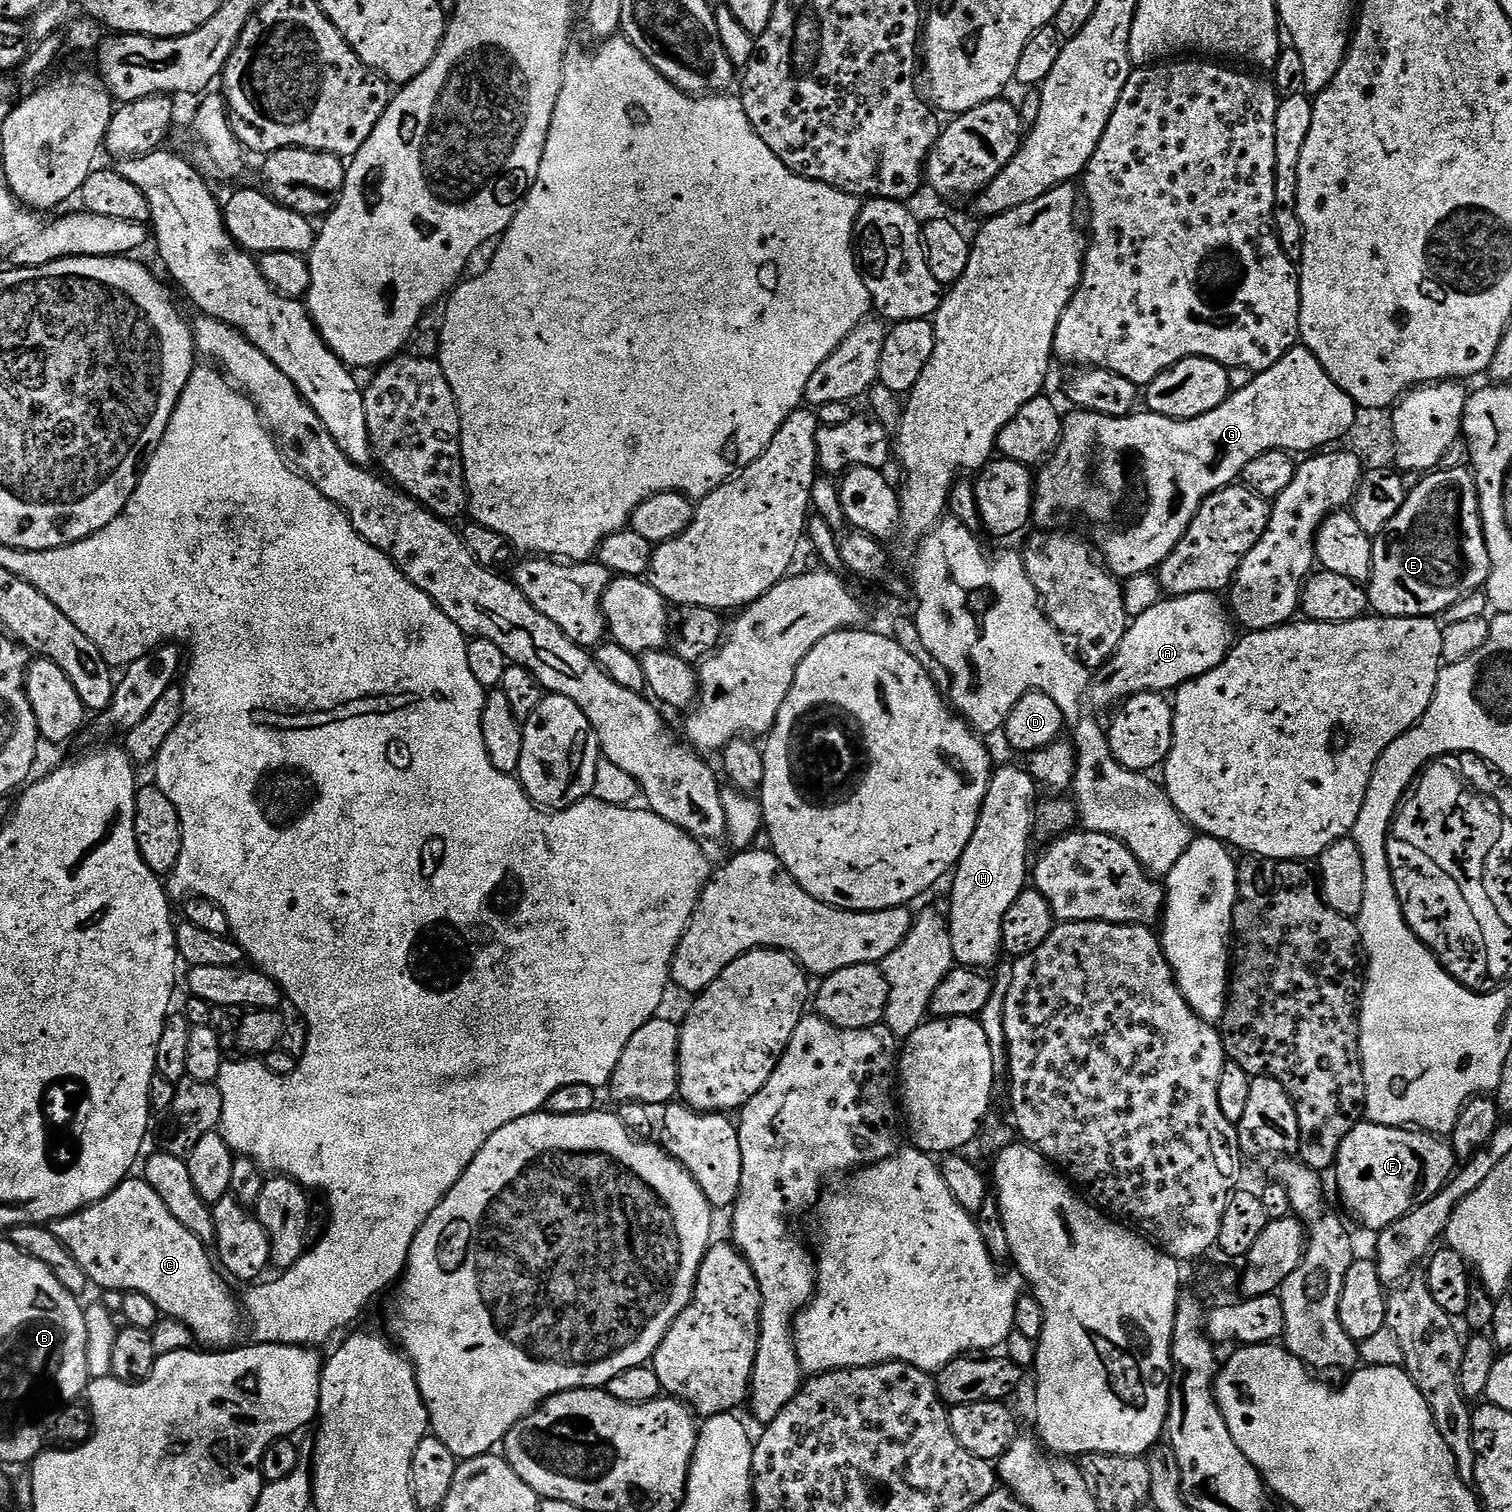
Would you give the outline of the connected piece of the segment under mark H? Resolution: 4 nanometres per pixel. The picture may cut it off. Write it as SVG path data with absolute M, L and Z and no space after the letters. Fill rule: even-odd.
M1008 764L991 773L978 826L974 826L974 835L950 876L952 905L946 908L946 915L957 965L988 970L1002 956L1004 915L1030 880L1028 843L1032 840L1032 828L1034 832L1036 790L1038 784L1024 766L1015 768Z

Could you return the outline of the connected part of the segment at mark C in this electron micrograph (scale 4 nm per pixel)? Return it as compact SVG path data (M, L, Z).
M129 1178L122 1181L115 1190L110 1194L106 1194L106 1198L89 1204L87 1208L82 1209L80 1212L75 1212L69 1216L64 1216L60 1220L52 1221L50 1227L54 1235L62 1242L62 1246L66 1246L66 1250L70 1250L74 1262L78 1262L78 1266L82 1266L82 1270L87 1274L89 1281L95 1287L97 1284L100 1290L107 1290L109 1292L146 1294L146 1298L150 1298L150 1302L154 1302L154 1306L158 1306L160 1313L167 1317L167 1319L176 1320L178 1323L184 1324L194 1337L195 1343L200 1343L197 1345L203 1346L205 1349L227 1350L237 1343L236 1335L240 1332L240 1320L242 1324L242 1308L238 1300L232 1297L231 1290L228 1289L229 1281L218 1271L217 1265L214 1263L213 1257L210 1255L206 1245L198 1238L194 1238L194 1234L190 1234L190 1230L186 1230L186 1226L182 1226L182 1222L178 1222L178 1218L174 1218L174 1214L170 1214L170 1210L166 1210L166 1202L162 1202L162 1198L158 1198L158 1194L142 1178L136 1178L136 1180L135 1178Z

